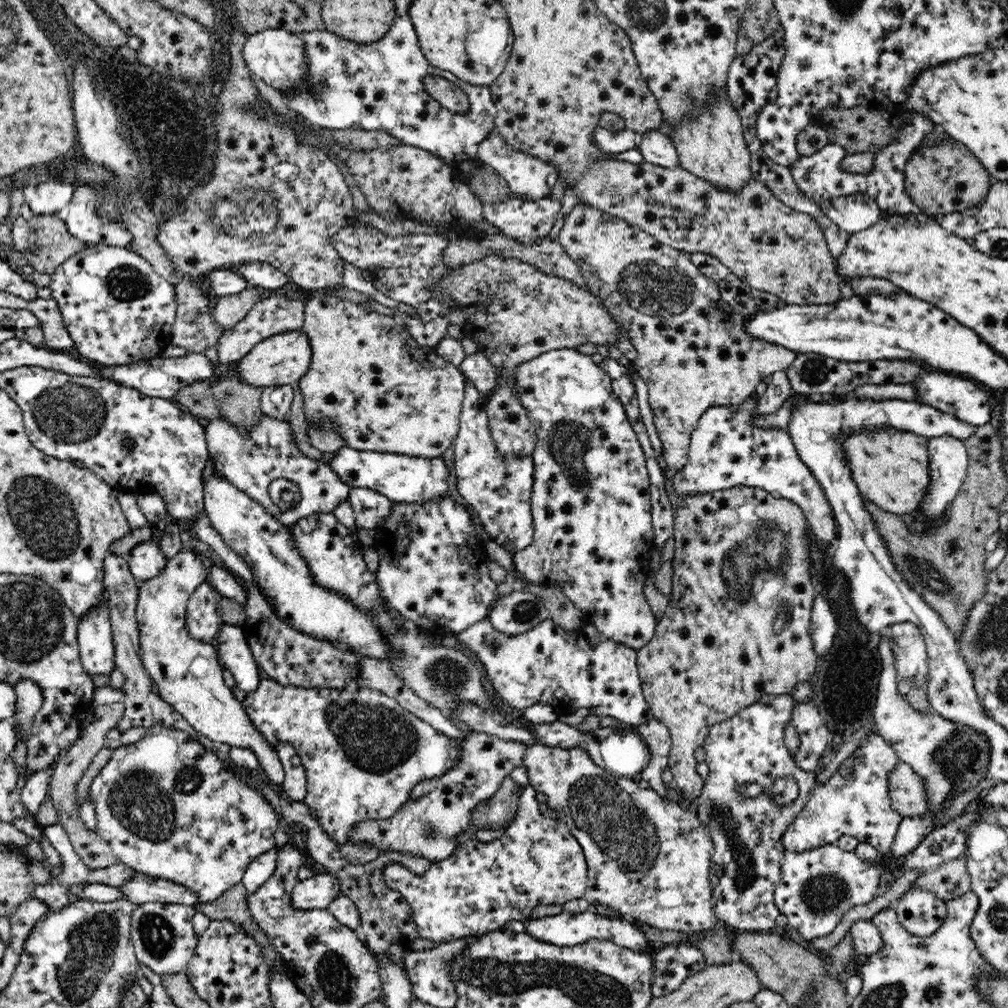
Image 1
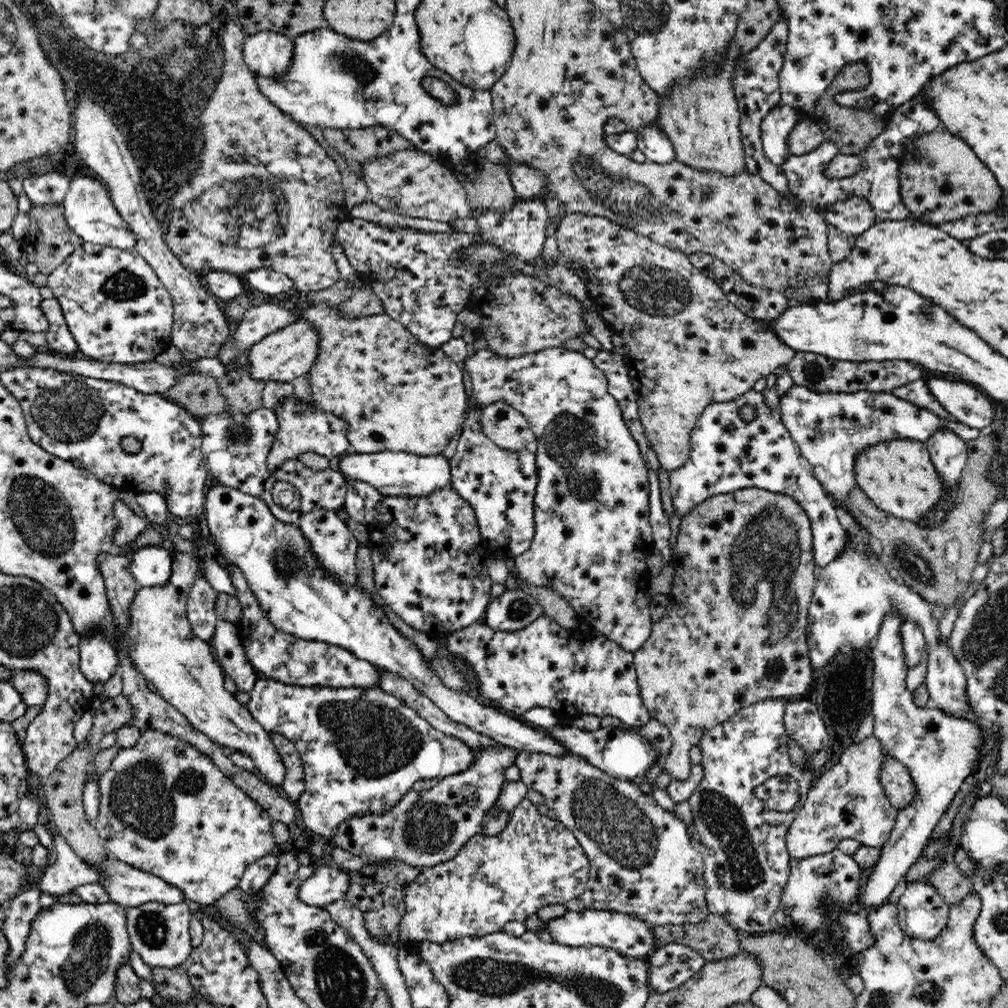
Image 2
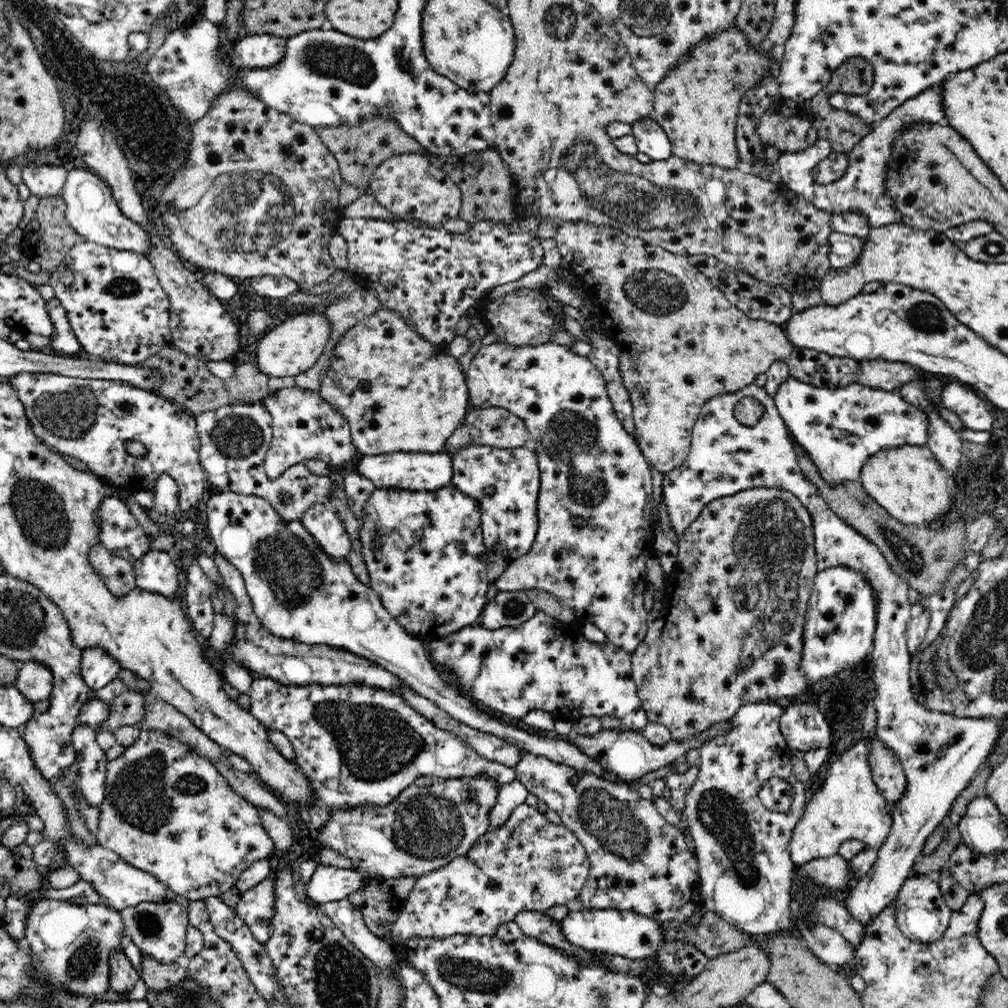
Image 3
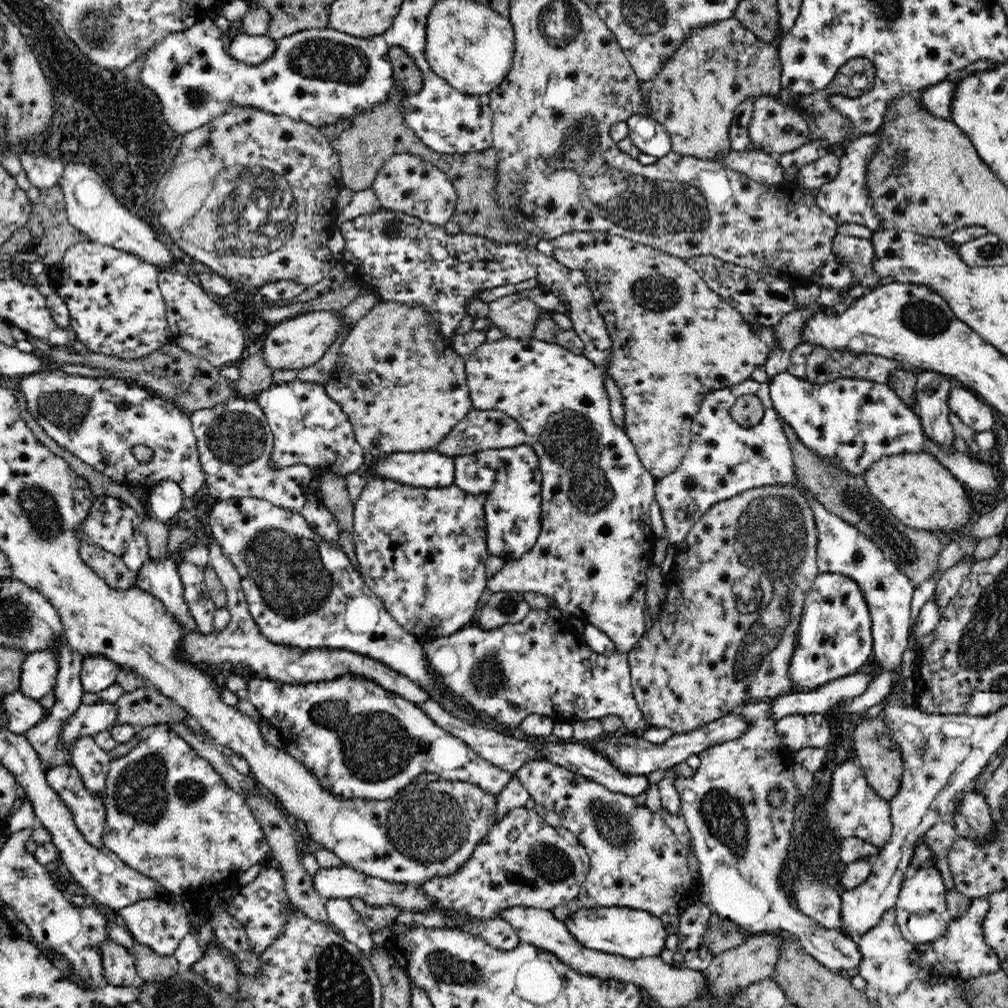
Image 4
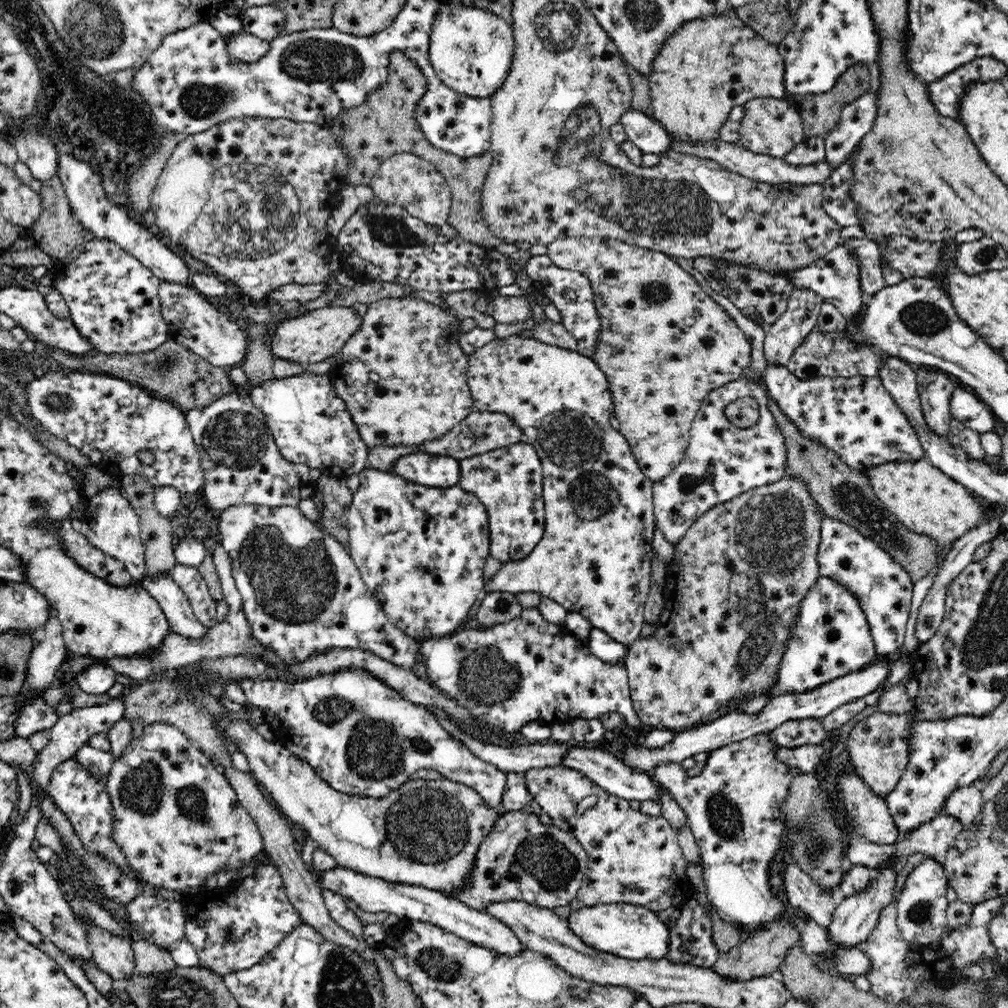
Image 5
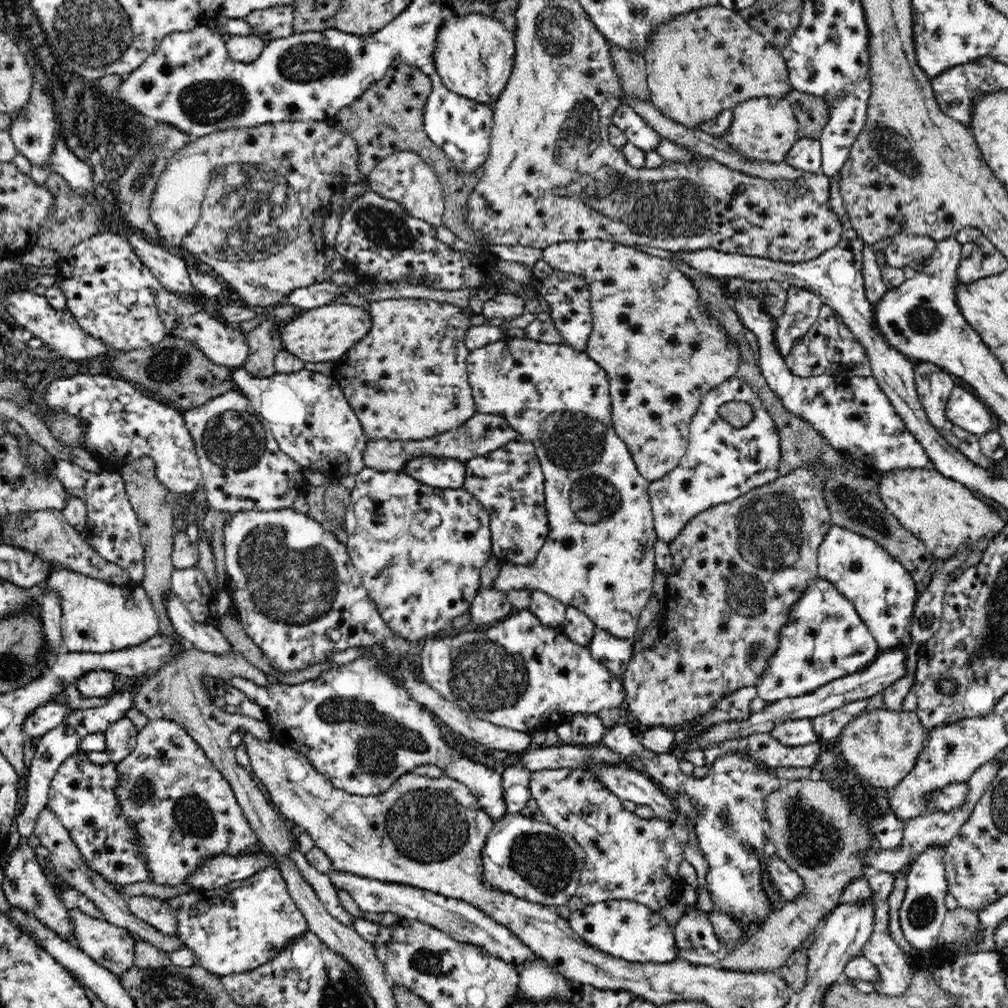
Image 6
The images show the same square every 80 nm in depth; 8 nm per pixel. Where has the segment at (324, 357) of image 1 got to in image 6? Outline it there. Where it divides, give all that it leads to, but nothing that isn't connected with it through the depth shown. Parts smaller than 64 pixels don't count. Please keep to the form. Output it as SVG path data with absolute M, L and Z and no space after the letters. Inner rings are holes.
M407 298L380 300L369 304L372 326L368 334L362 337L350 350L346 351L338 360L333 361L333 371L331 376L338 381L346 400L353 408L355 415L361 422L366 438L370 440L422 440L422 438L432 438L453 428L459 427L463 422L472 418L477 412L473 390L467 379L467 356L470 350L466 348L465 336L470 326L471 315L466 314L462 308L452 304L439 304L427 298Z

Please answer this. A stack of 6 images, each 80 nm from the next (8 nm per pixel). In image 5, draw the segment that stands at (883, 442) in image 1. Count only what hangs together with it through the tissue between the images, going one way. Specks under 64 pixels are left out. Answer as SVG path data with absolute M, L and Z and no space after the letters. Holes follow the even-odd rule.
M925 457L917 461L889 462L866 471L871 487L884 506L908 529L926 535L943 555L953 542L985 519L983 508L963 484L944 474Z

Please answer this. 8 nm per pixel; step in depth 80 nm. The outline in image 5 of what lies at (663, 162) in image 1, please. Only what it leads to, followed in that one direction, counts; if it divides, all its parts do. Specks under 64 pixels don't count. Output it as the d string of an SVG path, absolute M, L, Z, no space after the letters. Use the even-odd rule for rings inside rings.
M633 108L622 114L619 123L626 131L627 139L642 150L643 154L664 155L672 145L667 130L656 123L650 114Z

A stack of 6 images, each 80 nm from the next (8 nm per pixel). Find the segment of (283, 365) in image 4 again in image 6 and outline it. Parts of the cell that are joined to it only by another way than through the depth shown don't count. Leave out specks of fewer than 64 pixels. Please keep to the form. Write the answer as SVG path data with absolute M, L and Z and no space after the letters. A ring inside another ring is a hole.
M341 300L332 305L302 311L293 321L280 325L277 345L304 362L335 361L368 334L371 320L370 310L350 306Z

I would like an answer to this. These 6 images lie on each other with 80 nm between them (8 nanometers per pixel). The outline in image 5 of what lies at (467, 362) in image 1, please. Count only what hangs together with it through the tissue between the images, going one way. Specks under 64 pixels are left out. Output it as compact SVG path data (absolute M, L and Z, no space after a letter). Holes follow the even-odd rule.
M516 334L507 338L494 338L488 344L477 348L468 355L468 366L466 378L473 398L473 407L478 411L488 411L504 413L514 421L514 424L522 430L521 443L531 445L541 458L543 468L543 499L545 504L545 531L540 542L533 548L533 551L522 560L503 563L502 568L485 581L485 592L506 591L511 593L537 592L546 598L555 600L563 606L569 613L580 613L594 628L598 628L610 635L616 642L621 642L623 646L629 647L632 642L640 638L640 630L645 620L645 602L650 590L650 580L652 580L651 564L654 556L654 529L655 514L654 501L652 498L651 481L638 465L631 445L627 438L618 431L613 415L612 393L609 389L609 382L606 375L594 359L580 354L578 351L571 351L556 345L550 345L531 338L528 334Z

